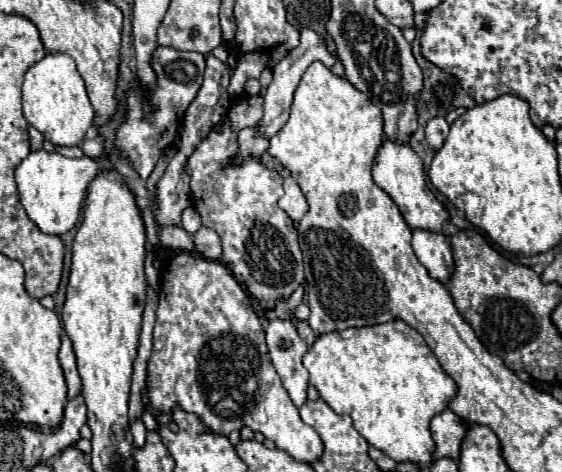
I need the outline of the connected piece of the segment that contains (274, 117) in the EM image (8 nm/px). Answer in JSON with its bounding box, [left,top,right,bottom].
[256,29,336,139]

